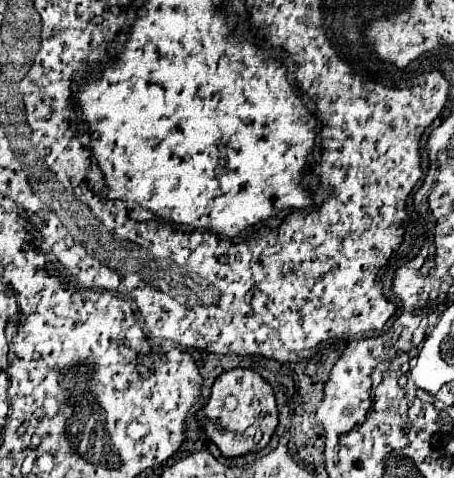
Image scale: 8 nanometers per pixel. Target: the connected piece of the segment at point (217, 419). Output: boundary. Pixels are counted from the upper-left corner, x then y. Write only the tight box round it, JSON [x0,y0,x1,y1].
[197,368,277,458]

